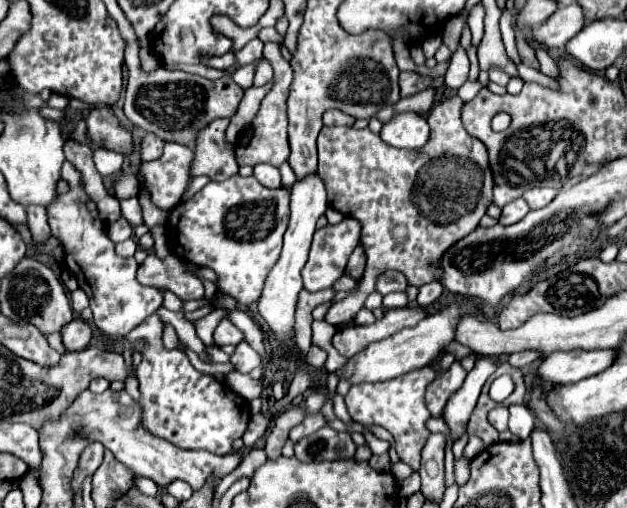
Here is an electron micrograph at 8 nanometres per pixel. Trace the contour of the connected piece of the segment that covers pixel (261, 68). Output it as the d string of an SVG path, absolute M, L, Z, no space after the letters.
M261 60L261 64L257 66L257 72L255 72L255 86L265 86L271 78L273 78L271 64L267 60Z

